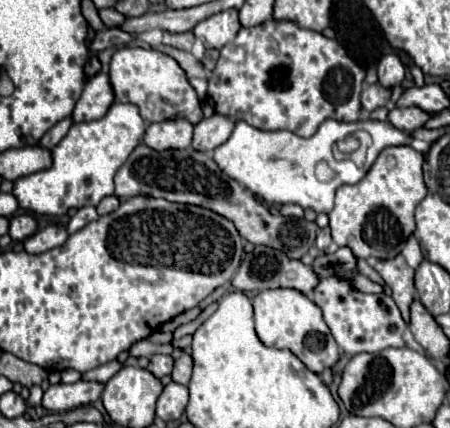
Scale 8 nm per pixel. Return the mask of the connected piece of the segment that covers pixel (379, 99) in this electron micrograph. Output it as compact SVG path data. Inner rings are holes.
M372 84L372 86L366 86L364 92L362 92L362 108L372 112L380 106L386 106L390 102L390 88L384 88L380 84Z

